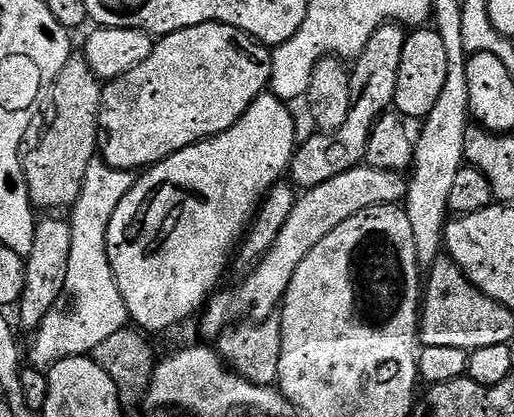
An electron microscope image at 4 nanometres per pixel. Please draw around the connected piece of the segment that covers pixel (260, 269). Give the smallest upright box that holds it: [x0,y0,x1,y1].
[199,163,409,339]

